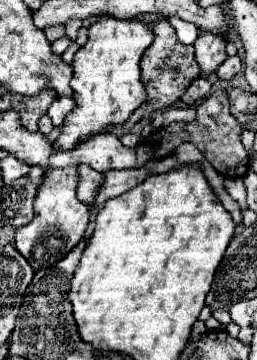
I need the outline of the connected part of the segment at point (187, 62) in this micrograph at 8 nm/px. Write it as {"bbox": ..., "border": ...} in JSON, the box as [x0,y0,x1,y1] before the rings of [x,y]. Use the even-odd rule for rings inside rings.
{"bbox":[112,20,200,136],"border":[[[158,20],[150,24],[152,32],[154,32],[154,42],[146,48],[144,56],[142,56],[142,82],[146,86],[148,98],[146,102],[128,118],[128,122],[122,128],[112,128],[112,132],[116,136],[122,136],[126,132],[130,132],[130,128],[142,120],[144,116],[154,114],[158,108],[168,108],[172,106],[176,100],[180,100],[180,96],[186,92],[186,88],[192,84],[194,78],[200,76],[200,68],[194,60],[194,46],[184,46],[178,38],[174,28],[170,26],[168,20]]]}

